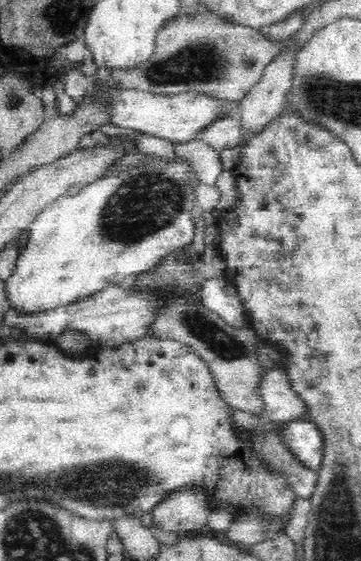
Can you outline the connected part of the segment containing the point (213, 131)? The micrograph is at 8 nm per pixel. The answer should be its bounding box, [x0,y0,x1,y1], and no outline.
[198,117,241,151]

